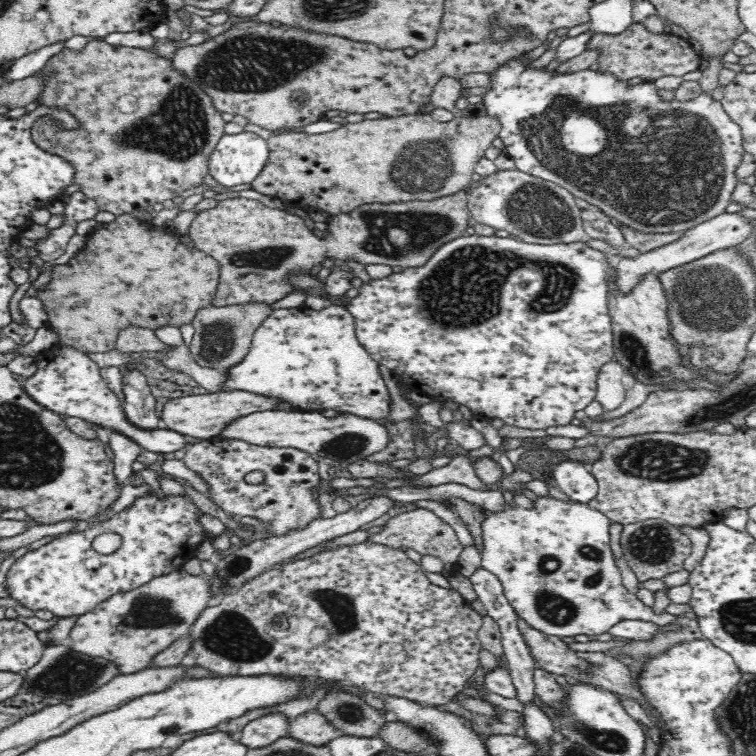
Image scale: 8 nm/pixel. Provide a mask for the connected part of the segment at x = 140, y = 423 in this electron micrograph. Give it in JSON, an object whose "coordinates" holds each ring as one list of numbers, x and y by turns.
{"coordinates":[[126,370,122,375,122,390,125,396,123,409,130,424,144,430,164,426,163,420,156,416,156,401,147,378,140,371]]}

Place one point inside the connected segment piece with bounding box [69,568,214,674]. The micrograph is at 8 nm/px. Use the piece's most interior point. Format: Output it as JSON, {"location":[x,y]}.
{"location":[130,628]}

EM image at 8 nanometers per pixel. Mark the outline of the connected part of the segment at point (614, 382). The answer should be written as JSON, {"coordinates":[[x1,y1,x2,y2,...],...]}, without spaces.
{"coordinates":[[614,358,599,369,595,399,604,410,614,410,622,404,626,392,622,378,625,368]]}

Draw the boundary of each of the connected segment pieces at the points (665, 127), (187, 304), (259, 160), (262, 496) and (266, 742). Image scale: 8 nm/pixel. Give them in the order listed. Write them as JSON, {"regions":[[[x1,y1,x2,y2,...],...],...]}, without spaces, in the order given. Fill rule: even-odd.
{"regions":[[[524,52,522,56,518,56,518,59,499,67,494,73,489,73,491,77,494,77,494,81,488,85,490,90,483,94,482,101,487,111,486,115,498,117,498,121,500,121,501,130,498,138,506,146,501,154,512,157,519,171,564,187,575,197,589,202,592,207,600,208,600,211,610,218,616,218,620,223,640,232,664,234,684,232,725,212,725,208,731,203,731,194,738,183,735,170,745,151,742,145,741,128,728,116,720,100,715,100,710,94,702,91,698,98,692,98,686,102,680,102,675,98,671,101,664,101,658,96,658,87,654,85,654,82,642,82,628,86,628,81,620,81,610,73,598,72,598,70,593,72,589,68,568,75,558,75,556,64,533,70,529,69,529,63,534,60,527,60,527,53]],[[132,213,121,214,113,222,94,229,85,245,66,264,52,267,52,280,37,295,47,314,47,325,58,337,59,344,88,352,110,352,116,348,118,332,128,326,156,330,160,326,179,328,190,324,196,312,212,306,218,288,218,261,193,247,188,249,173,228,157,231,148,222,136,219]],[[252,132,224,134,208,160,210,176,224,186,251,184,269,157,267,141]],[[220,435,185,446,184,464,202,476,208,485,208,497,226,514,258,519,272,535,282,536,290,530,306,528,320,518,321,507,317,489,321,477,318,463,311,454,296,448,270,448,256,446,242,440,228,440],[253,470,264,472,265,482,258,485,246,483,246,474]],[[280,713,267,714,248,722,236,737,248,749,264,748,276,742,278,738,287,736,289,721]]]}

